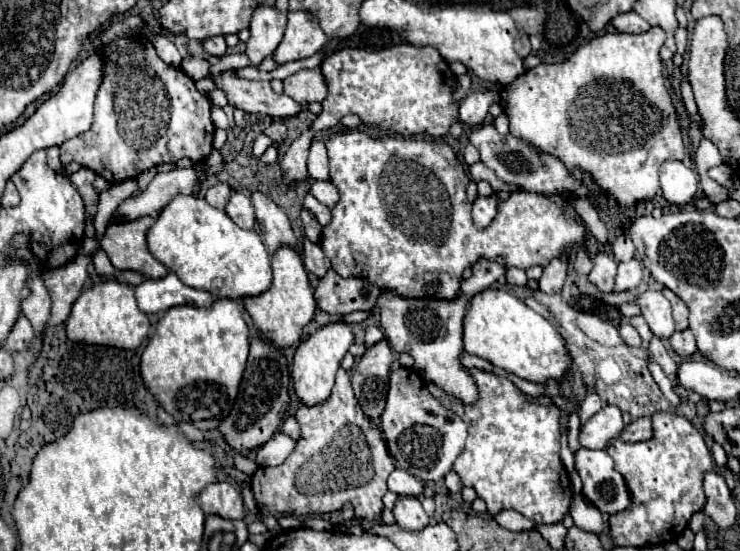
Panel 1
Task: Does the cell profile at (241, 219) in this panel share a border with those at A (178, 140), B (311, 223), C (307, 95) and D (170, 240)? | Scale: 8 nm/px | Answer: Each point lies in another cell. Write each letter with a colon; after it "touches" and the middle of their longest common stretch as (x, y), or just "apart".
A: apart
B: apart
C: apart
D: touches (236, 223)

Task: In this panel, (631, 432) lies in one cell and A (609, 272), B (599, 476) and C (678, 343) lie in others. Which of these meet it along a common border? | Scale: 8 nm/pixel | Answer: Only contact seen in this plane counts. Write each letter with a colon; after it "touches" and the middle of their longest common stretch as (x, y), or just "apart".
A: apart
B: apart
C: apart

